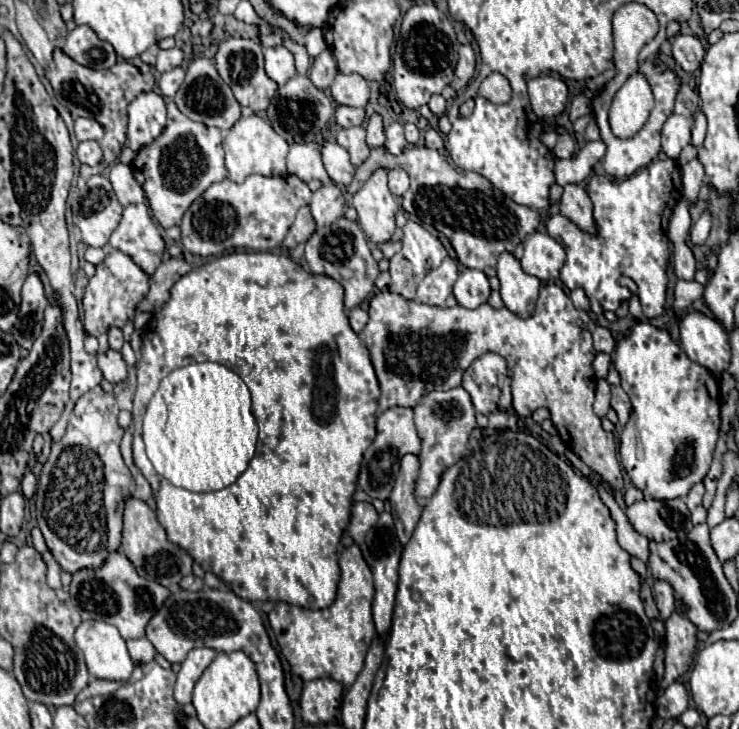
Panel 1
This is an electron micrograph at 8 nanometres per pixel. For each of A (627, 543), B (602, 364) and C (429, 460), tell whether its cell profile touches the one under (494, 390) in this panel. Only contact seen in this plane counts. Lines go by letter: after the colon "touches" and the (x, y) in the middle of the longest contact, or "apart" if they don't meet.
A: apart
B: apart
C: touches (470, 399)

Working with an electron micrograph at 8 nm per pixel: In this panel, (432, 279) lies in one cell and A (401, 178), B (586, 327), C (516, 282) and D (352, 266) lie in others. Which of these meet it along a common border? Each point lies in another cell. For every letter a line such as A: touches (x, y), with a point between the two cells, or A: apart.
A: apart
B: touches (428, 303)
C: apart
D: apart

